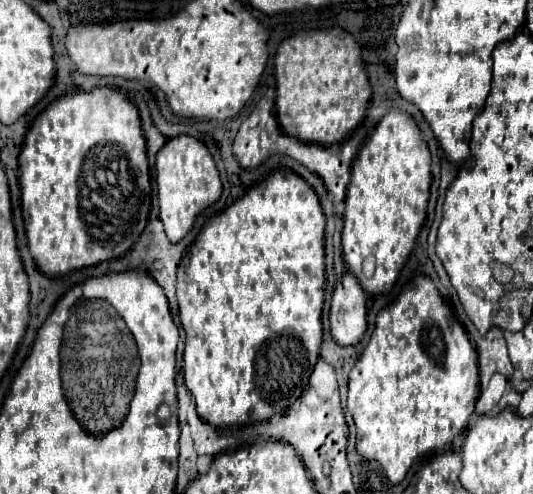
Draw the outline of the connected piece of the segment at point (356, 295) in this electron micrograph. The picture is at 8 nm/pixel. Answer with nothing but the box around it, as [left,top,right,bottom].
[330,273,366,345]

